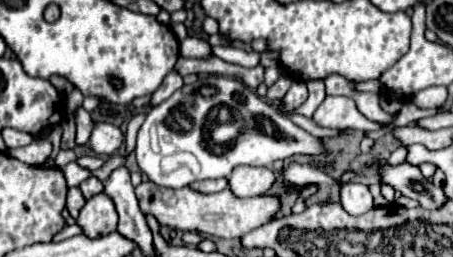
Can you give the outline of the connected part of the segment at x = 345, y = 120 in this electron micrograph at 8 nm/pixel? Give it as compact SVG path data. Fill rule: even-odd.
M327 97L321 107L315 111L313 121L331 127L331 129L361 129L361 131L377 131L381 125L363 125L365 117L357 109L351 97Z

